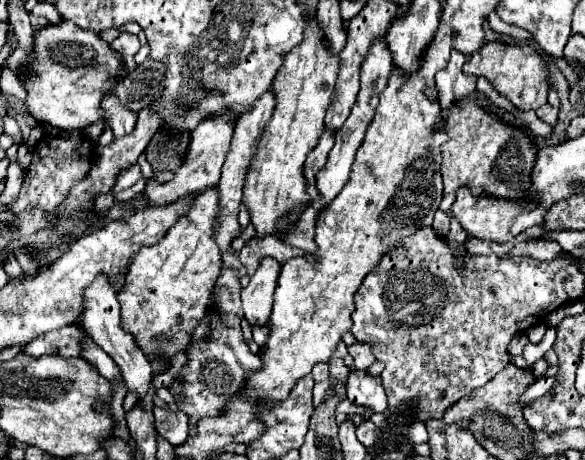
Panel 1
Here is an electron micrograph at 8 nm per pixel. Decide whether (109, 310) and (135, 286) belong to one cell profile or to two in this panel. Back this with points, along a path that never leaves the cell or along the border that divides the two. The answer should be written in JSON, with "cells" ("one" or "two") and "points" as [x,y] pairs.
{"cells":"two","points":[[117,291],[117,299],[121,304],[121,329],[127,331],[129,335],[133,335],[133,339],[136,339],[141,351],[144,351],[144,353]]}

